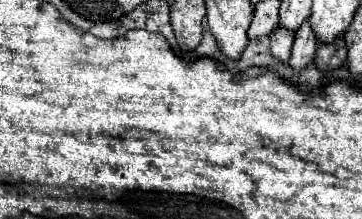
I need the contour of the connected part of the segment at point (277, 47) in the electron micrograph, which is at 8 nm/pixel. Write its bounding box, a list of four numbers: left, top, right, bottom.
[271,26,293,62]

